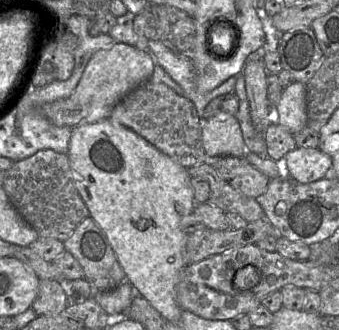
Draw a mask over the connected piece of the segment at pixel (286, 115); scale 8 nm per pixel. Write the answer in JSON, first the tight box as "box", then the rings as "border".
{"box":[276,81,307,134],"border":[[[294,81],[284,88],[276,106],[278,124],[296,134],[307,124],[307,105],[305,84]]]}

